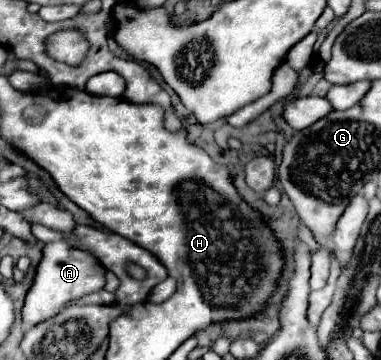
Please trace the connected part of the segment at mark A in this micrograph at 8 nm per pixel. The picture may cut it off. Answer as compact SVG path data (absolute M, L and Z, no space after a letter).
M49 242L43 248L43 260L37 268L35 282L25 298L23 306L23 326L33 328L53 316L57 316L69 302L79 300L87 294L99 292L105 288L105 268L97 258L83 250L75 250L67 246L67 242Z

